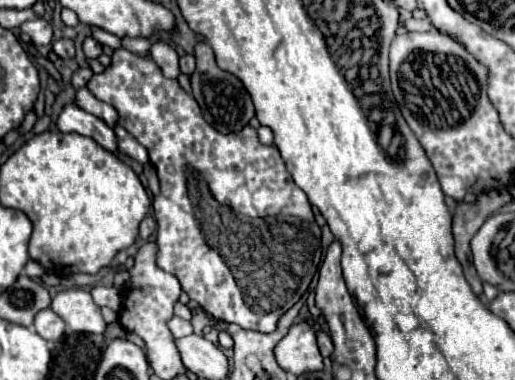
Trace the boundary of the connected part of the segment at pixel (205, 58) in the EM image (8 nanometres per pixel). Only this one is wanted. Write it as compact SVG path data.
M206 42L196 44L194 56L196 56L196 70L190 76L190 86L192 86L192 96L196 98L196 102L202 108L204 120L222 134L242 130L254 116L254 106L250 100L250 94L246 92L244 86L240 86L240 80L234 74L218 68L218 64L214 60L214 52Z

